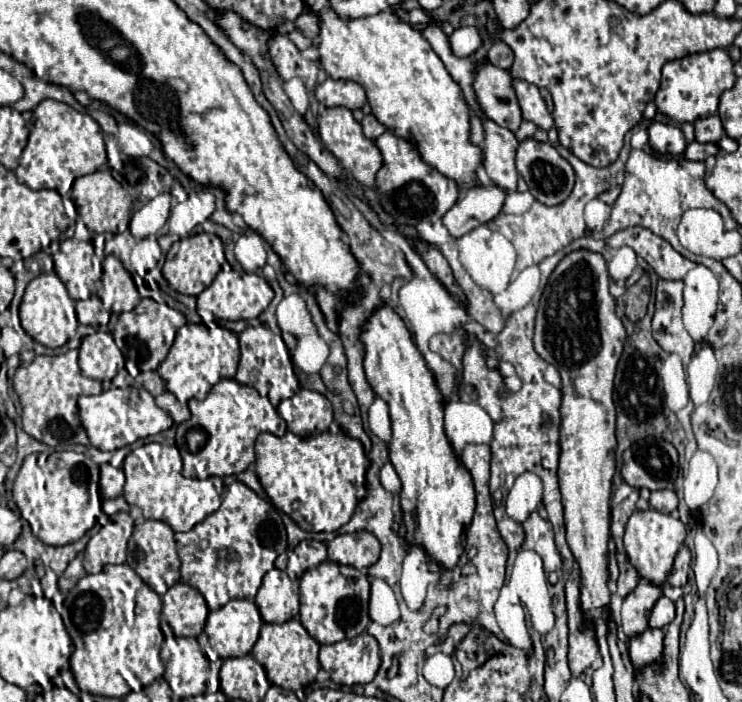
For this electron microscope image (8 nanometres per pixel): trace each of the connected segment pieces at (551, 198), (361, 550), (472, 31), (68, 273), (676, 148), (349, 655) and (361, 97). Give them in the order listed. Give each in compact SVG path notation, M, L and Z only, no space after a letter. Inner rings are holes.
M533 138L523 140L517 150L517 170L525 178L533 198L545 206L559 206L569 198L575 186L573 166L565 158L561 158L561 154L549 142L537 142Z
M371 532L339 534L327 544L327 560L365 570L377 562L381 552L379 540Z
M467 26L467 28L457 28L453 30L453 34L449 36L449 46L451 52L459 58L467 58L473 56L473 52L481 46L481 34L477 28Z
M66 239L60 243L53 260L54 270L65 284L69 296L73 300L90 298L93 285L102 276L102 259L95 255L92 242Z
M653 122L649 126L649 144L655 152L671 154L671 156L679 156L687 148L687 140L681 128L675 124L663 124L663 122Z
M363 632L351 640L341 640L335 644L323 644L319 650L319 662L321 662L321 668L331 674L331 680L335 684L343 684L343 686L367 684L375 678L379 662L381 662L379 644L377 644L377 640L373 640L373 636Z
M327 78L317 86L315 96L325 106L345 106L349 110L361 108L365 104L365 90L351 80Z

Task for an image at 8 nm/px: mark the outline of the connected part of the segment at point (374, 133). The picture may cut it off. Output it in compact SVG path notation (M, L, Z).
M367 114L367 116L361 120L361 126L363 126L363 134L365 134L369 140L375 140L377 136L381 136L381 134L387 130L373 114Z

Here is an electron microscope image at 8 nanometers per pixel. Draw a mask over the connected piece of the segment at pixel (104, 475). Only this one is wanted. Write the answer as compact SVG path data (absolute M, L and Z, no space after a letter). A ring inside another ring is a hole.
M101 464L101 480L99 490L103 498L117 498L123 494L125 474L121 468L113 468L111 464Z

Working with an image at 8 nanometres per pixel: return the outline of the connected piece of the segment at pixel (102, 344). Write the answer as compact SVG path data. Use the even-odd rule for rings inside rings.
M95 332L83 338L79 346L79 368L87 378L109 382L123 364L123 354L109 332Z

